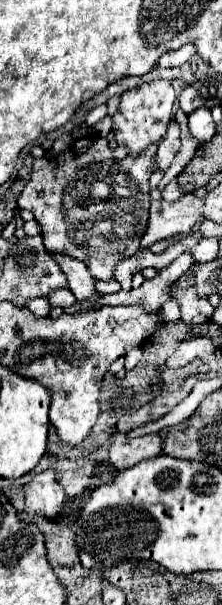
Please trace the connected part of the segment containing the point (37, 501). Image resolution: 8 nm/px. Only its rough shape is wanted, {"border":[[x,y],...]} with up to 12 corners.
{"border":[[42,471],[24,485],[24,513],[56,519],[66,495],[54,479]]}

